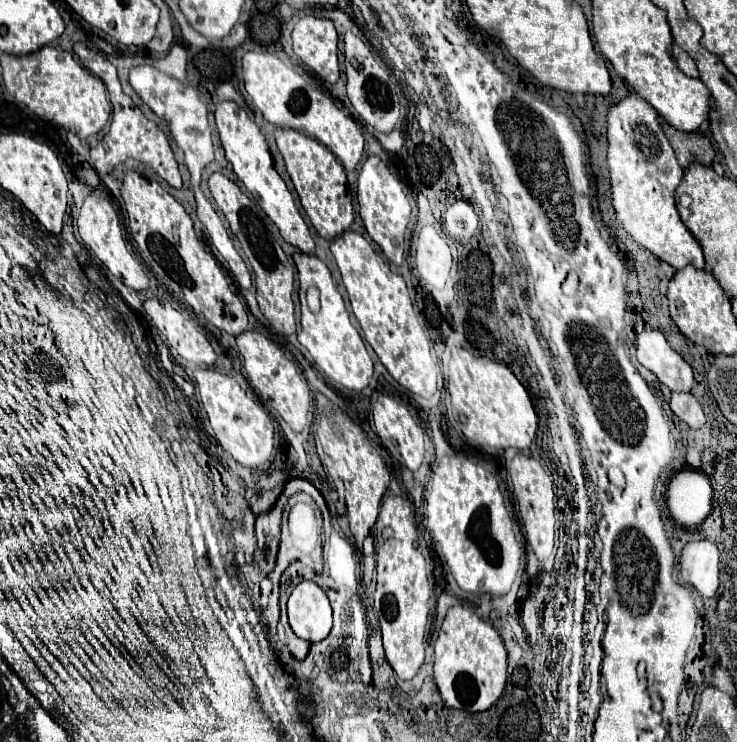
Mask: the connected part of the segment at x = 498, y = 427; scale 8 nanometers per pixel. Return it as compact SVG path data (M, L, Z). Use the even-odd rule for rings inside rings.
M458 350L448 360L448 392L456 416L466 416L460 428L468 440L492 448L528 448L536 438L538 416L532 400L512 370L485 356Z

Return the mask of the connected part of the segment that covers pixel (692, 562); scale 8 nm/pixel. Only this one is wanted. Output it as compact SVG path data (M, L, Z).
M708 540L688 542L680 556L680 578L694 586L700 596L714 596L716 594L716 580L718 580L718 560L720 552L716 544Z

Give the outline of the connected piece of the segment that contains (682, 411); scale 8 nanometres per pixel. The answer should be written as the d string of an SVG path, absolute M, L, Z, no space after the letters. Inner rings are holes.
M674 392L674 394L672 394L672 400L670 400L670 408L672 408L672 412L674 412L684 424L688 424L688 428L700 430L700 428L706 426L704 410L702 410L700 402L698 402L692 394Z

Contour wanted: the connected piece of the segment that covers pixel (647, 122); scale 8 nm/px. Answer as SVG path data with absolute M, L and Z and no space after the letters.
M630 94L620 100L608 112L608 168L610 168L610 184L612 184L612 206L616 210L618 220L624 230L644 248L648 248L656 258L668 262L676 270L682 270L688 264L696 268L704 268L704 252L700 242L688 232L674 204L674 190L678 188L684 168L680 168L676 154L664 136L658 120L658 112L640 96Z

